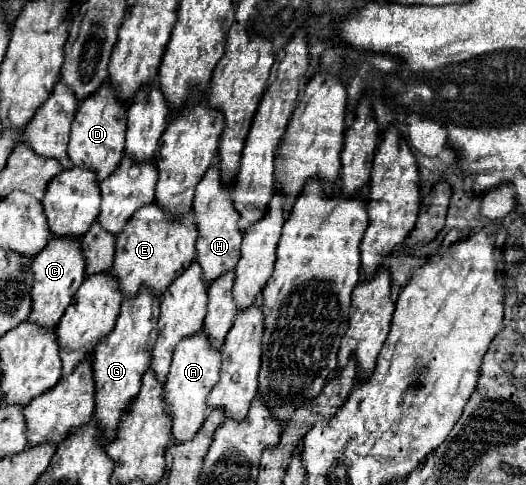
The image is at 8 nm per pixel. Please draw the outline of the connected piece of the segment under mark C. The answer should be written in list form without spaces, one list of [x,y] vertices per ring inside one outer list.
[[[52,237],[48,247],[36,255],[32,263],[34,281],[30,287],[32,295],[32,311],[26,321],[36,323],[44,331],[54,331],[66,307],[72,303],[78,287],[84,281],[84,259],[80,259],[80,239],[62,239]]]

